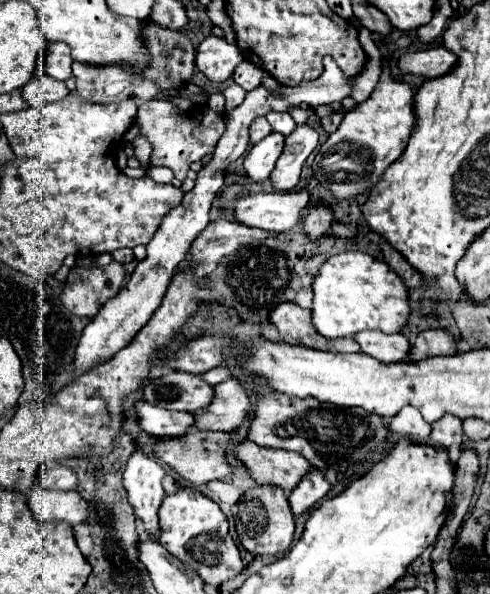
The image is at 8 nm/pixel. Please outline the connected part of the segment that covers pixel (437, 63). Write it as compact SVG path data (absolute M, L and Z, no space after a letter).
M428 48L416 54L406 54L400 58L398 68L402 74L418 74L424 78L438 78L448 74L450 70L454 70L454 62L458 62L458 58L448 52L446 48Z

